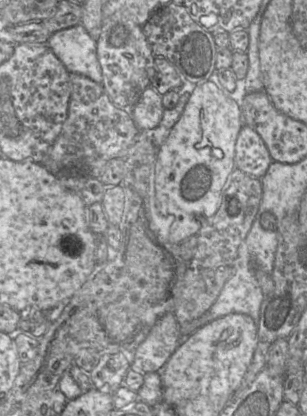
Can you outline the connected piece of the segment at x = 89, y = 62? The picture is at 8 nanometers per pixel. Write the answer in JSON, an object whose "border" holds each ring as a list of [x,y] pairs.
{"border":[[[81,23],[53,33],[47,45],[70,73],[84,75],[97,83],[102,83],[97,41]]]}

